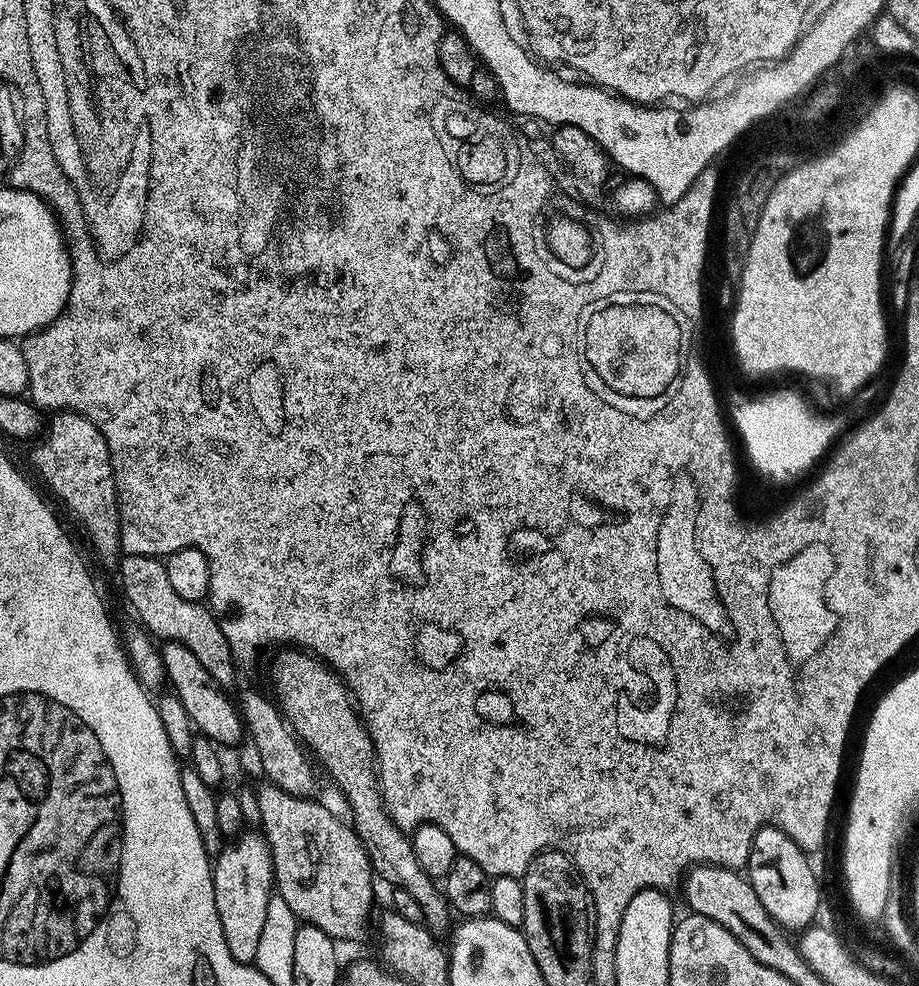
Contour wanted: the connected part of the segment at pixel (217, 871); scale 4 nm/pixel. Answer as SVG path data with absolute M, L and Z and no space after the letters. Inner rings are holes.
M251 830L241 832L229 844L214 860L214 902L218 906L218 918L222 922L230 954L239 960L252 962L258 954L258 941L262 938L262 926L266 923L266 906L274 895L272 853L263 835L256 833L255 836Z

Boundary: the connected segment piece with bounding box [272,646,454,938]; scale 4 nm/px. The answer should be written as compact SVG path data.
M295 646L285 647L272 660L272 688L276 691L275 703L284 714L293 732L296 733L301 745L311 755L320 759L319 767L328 771L328 776L340 787L342 795L348 799L348 808L352 811L350 826L355 830L360 845L366 850L368 860L372 863L372 871L380 876L386 883L396 888L406 890L414 902L418 902L418 910L422 910L422 923L433 936L444 938L449 935L454 924L454 916L448 906L448 900L443 891L438 887L437 881L418 866L418 858L414 858L411 839L406 835L405 829L400 828L388 817L384 808L384 800L380 797L380 782L376 770L376 747L372 745L372 739L368 729L364 727L364 721L350 695L347 684L341 680L337 672L333 672L319 656L312 655L307 650L301 650Z

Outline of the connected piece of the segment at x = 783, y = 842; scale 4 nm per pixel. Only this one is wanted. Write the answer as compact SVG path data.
M759 828L752 839L752 853L748 856L746 875L754 894L766 910L785 930L803 930L813 923L815 910L822 901L820 884L812 869L809 853L799 848L782 830Z

